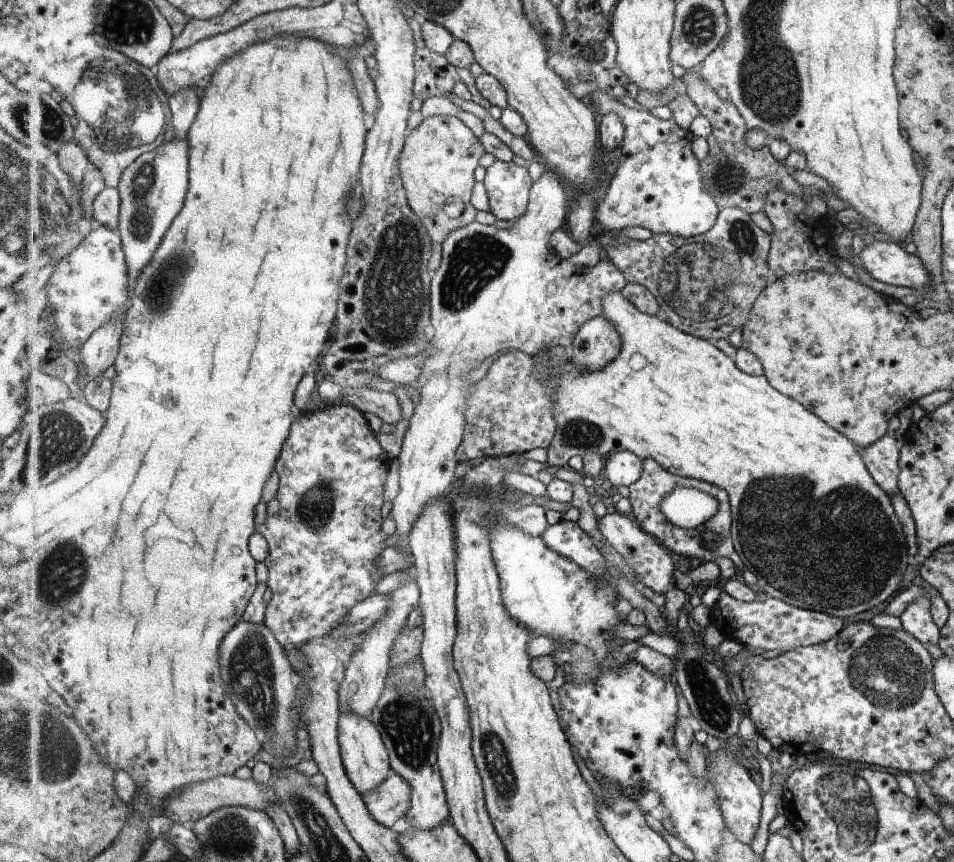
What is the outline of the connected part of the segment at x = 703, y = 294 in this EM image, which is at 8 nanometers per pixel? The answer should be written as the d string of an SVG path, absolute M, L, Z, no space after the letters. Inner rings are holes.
M729 207L720 210L716 225L699 237L683 238L671 233L659 233L646 241L639 241L629 239L620 232L593 231L607 256L623 271L628 282L646 286L658 298L660 308L673 326L709 341L727 339L731 332L743 330L753 305L767 286L765 280L772 276L768 263L772 235L759 228L753 222L751 214L742 208Z

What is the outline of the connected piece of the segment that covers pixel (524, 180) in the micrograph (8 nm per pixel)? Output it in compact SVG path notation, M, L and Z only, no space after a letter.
M495 161L484 178L490 198L490 212L499 223L515 222L528 212L532 184L529 170L511 161Z

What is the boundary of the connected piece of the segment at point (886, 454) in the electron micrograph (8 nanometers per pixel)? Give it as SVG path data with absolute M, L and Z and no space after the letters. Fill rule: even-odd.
M885 434L871 446L859 448L861 456L873 478L886 494L899 494L896 487L898 450L893 435Z

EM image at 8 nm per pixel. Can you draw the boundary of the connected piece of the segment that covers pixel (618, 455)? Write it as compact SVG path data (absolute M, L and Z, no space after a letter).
M617 451L605 460L602 469L617 487L630 487L642 477L644 459L631 451Z

